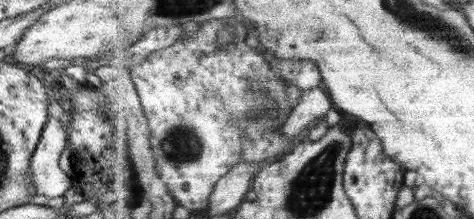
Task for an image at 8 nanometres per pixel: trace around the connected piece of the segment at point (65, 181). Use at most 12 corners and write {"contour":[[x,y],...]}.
{"contour":[[49,115],[30,158],[36,194],[65,197],[65,124]]}

